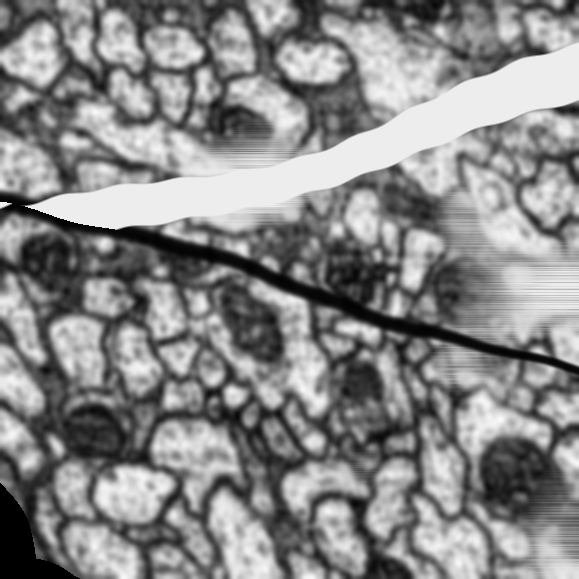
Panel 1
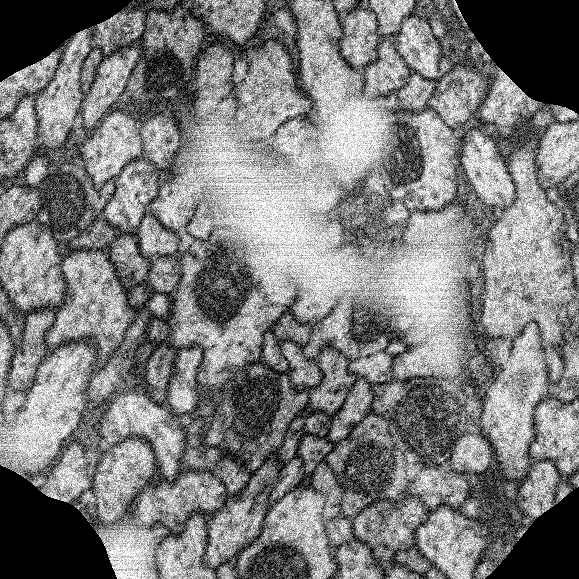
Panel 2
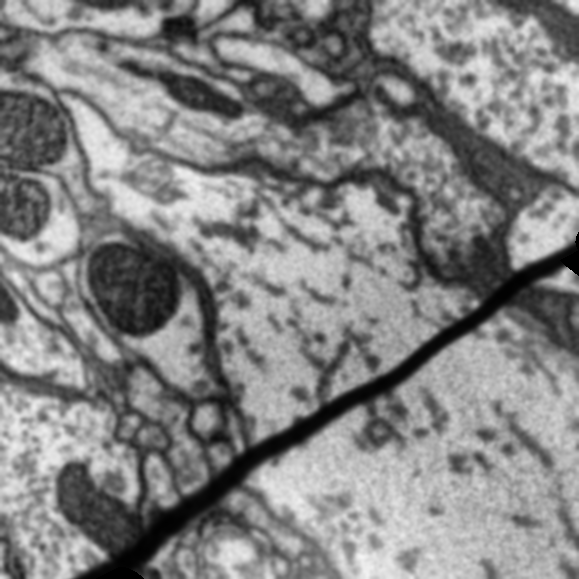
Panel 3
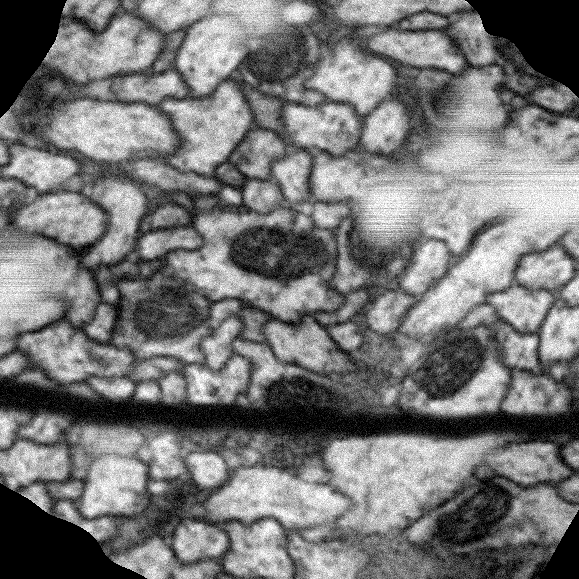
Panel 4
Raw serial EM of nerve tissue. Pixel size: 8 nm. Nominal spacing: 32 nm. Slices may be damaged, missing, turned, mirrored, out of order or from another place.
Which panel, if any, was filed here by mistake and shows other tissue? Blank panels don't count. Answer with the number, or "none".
3

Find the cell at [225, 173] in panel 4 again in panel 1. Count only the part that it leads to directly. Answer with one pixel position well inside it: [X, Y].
[214, 407]

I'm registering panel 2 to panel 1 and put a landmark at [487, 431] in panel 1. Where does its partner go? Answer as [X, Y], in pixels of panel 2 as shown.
[291, 532]

